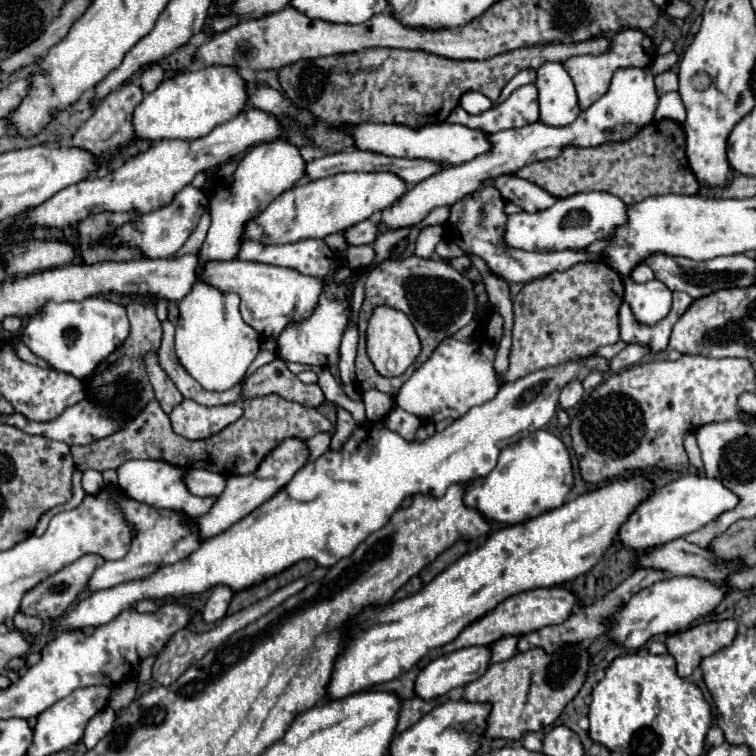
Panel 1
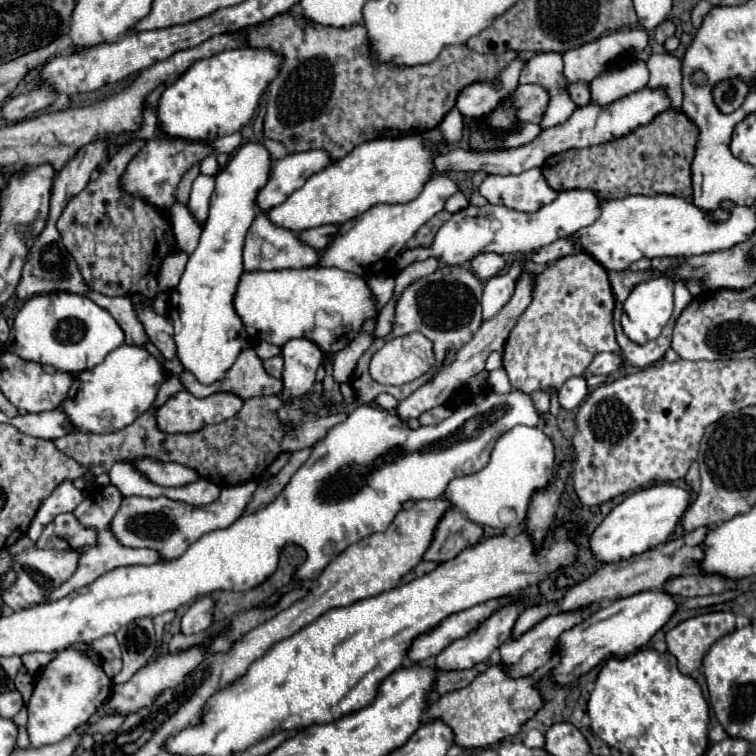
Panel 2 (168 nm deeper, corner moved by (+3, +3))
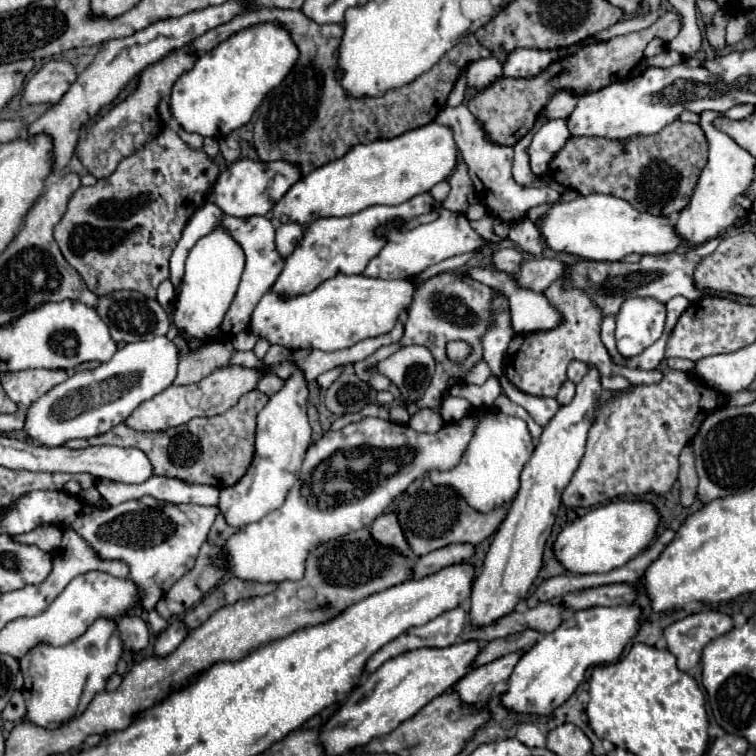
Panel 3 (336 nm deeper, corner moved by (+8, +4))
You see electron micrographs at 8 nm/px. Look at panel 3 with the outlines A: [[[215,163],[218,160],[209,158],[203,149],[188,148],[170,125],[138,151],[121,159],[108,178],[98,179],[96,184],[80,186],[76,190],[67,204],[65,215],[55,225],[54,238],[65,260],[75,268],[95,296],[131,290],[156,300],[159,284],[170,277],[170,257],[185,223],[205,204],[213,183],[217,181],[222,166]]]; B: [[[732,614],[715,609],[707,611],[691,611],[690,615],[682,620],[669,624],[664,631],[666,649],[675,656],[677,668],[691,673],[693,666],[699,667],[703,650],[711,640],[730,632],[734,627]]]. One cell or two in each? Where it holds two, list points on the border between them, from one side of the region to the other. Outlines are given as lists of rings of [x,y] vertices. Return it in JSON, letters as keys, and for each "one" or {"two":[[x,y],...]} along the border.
{"A":"one","B":"one"}

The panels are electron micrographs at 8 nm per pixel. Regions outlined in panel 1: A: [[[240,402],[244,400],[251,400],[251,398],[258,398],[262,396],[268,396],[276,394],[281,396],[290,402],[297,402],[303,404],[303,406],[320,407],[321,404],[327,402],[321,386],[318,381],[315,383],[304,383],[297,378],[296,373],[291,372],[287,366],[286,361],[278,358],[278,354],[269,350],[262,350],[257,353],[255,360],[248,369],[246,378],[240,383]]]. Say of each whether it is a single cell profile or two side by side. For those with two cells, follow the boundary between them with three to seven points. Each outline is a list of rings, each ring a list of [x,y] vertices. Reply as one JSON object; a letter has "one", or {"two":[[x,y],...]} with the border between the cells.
{"A":{"two":[[277,357],[262,365],[247,374]]}}

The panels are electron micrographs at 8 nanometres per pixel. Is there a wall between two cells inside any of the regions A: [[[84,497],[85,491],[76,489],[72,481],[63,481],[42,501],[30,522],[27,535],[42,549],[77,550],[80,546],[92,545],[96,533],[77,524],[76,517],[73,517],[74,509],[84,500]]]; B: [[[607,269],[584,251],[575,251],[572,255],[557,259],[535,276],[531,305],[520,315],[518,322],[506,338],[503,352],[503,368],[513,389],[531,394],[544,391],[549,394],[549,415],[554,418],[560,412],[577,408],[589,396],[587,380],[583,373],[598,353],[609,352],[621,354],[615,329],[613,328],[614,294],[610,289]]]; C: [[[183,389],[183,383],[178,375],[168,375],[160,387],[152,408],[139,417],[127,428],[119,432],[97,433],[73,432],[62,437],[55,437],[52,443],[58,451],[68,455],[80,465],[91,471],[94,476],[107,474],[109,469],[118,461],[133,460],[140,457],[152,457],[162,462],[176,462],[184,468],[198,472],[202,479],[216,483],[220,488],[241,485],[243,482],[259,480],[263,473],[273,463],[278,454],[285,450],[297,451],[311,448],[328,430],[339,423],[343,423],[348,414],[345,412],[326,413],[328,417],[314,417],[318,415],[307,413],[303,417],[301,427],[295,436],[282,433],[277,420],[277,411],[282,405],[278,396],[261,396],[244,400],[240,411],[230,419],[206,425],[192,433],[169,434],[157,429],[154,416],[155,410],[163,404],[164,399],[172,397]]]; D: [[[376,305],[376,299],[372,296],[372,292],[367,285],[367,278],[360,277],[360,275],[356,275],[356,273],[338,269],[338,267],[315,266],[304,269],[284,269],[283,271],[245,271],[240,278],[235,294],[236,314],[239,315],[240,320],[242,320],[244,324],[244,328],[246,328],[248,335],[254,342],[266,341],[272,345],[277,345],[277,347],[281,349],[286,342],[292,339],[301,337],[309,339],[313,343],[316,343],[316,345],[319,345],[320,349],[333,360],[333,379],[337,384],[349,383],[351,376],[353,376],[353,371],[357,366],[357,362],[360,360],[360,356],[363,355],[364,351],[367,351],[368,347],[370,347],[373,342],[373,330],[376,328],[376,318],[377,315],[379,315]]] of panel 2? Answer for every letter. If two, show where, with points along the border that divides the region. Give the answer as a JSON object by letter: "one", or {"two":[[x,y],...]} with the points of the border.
{"A":{"two":[[72,512],[61,512],[57,515],[43,529],[37,538],[37,542]]},"B":{"two":[[582,375],[572,376],[559,389],[557,398],[562,410]]},"C":"one","D":{"two":[[375,319],[369,319],[362,326],[358,335],[331,358]]}}

